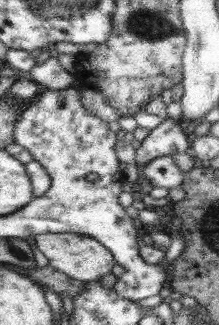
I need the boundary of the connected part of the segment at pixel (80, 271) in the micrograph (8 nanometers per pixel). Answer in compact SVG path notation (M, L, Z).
M50 233L40 235L35 238L34 242L38 249L42 250L47 258L50 258L50 265L54 269L64 272L74 279L82 280L84 283L98 281L98 278L110 274L110 270L114 266L112 252L94 237L75 233Z

